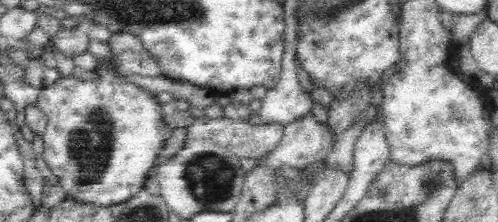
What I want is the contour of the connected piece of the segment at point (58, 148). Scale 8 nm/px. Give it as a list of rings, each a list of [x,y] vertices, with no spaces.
[[[99,64],[99,68],[104,74],[104,78],[97,83],[89,83],[88,81],[76,80],[75,78],[58,77],[53,84],[47,88],[41,89],[39,98],[36,103],[36,108],[43,117],[45,117],[45,126],[43,127],[42,137],[44,141],[42,157],[46,162],[53,177],[56,177],[57,185],[62,189],[67,197],[78,200],[81,203],[90,203],[96,206],[110,206],[111,204],[121,204],[126,200],[132,199],[145,186],[145,180],[151,168],[154,166],[155,159],[159,156],[159,152],[163,146],[163,140],[169,138],[172,132],[163,128],[161,116],[156,111],[155,96],[132,83],[129,83],[124,78],[119,77],[117,73],[113,73]]]

